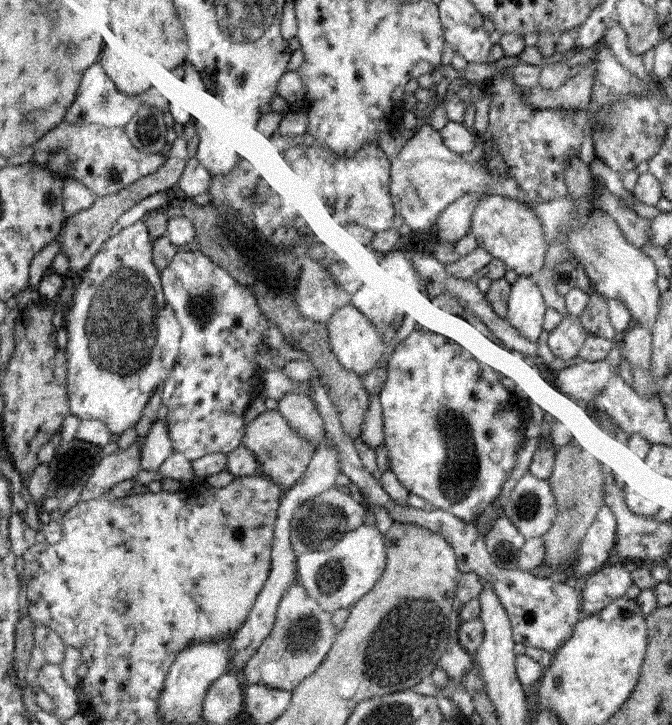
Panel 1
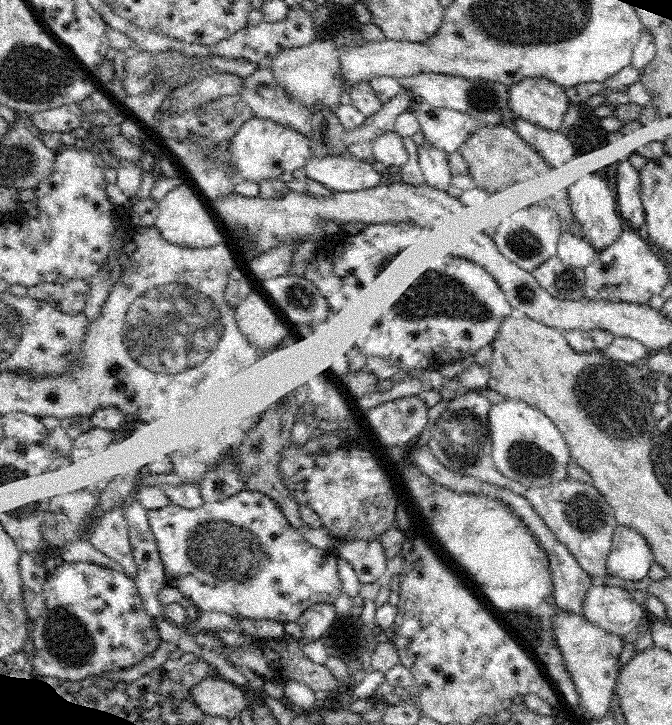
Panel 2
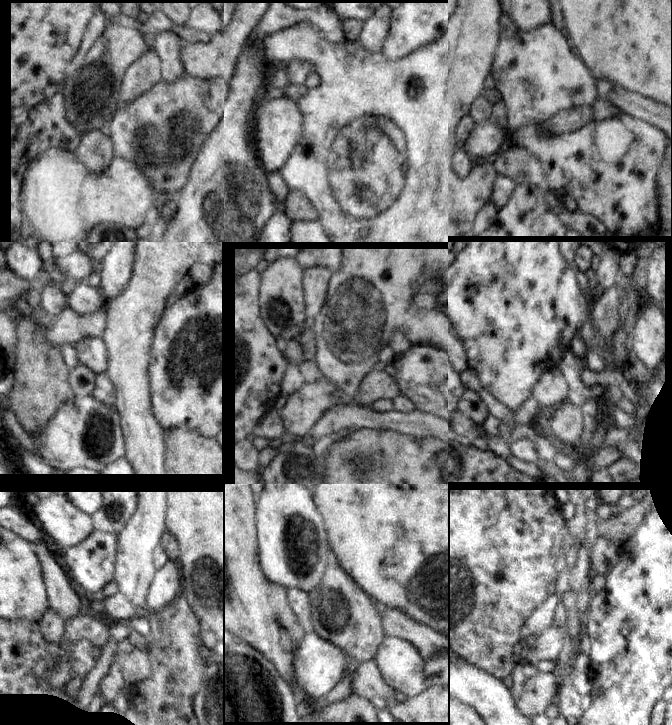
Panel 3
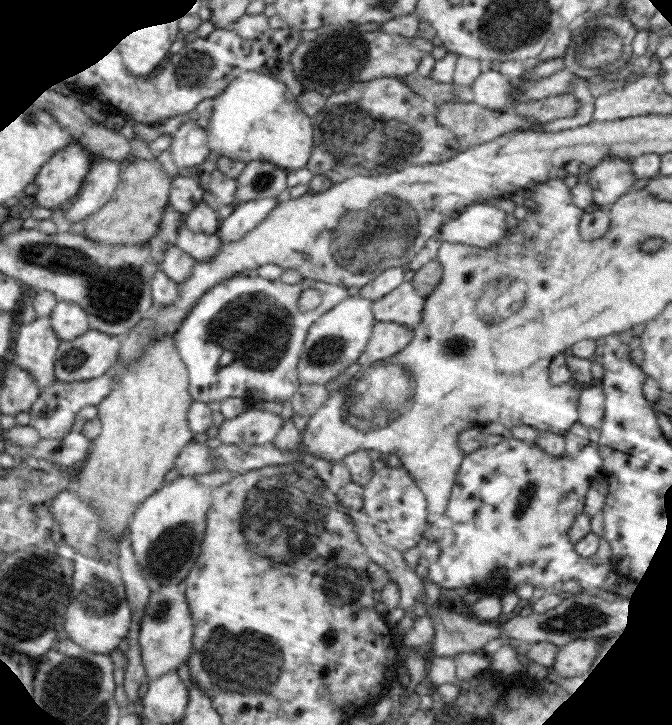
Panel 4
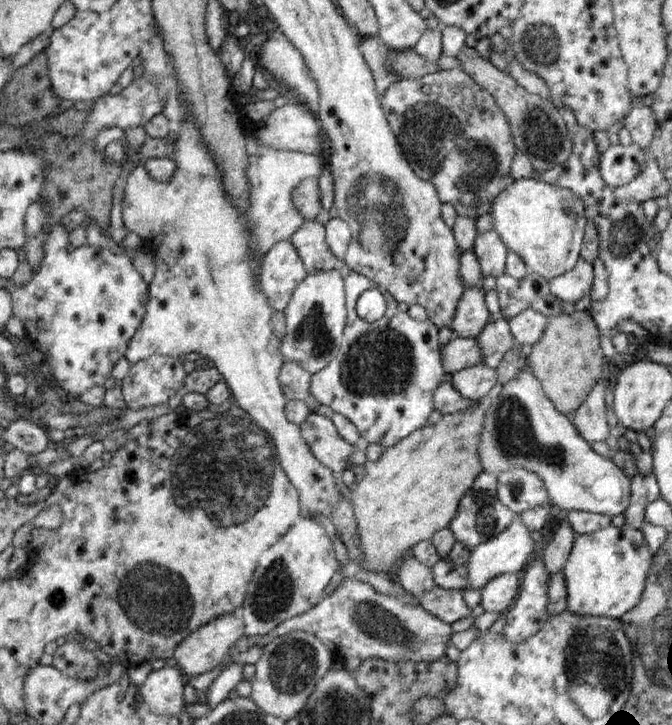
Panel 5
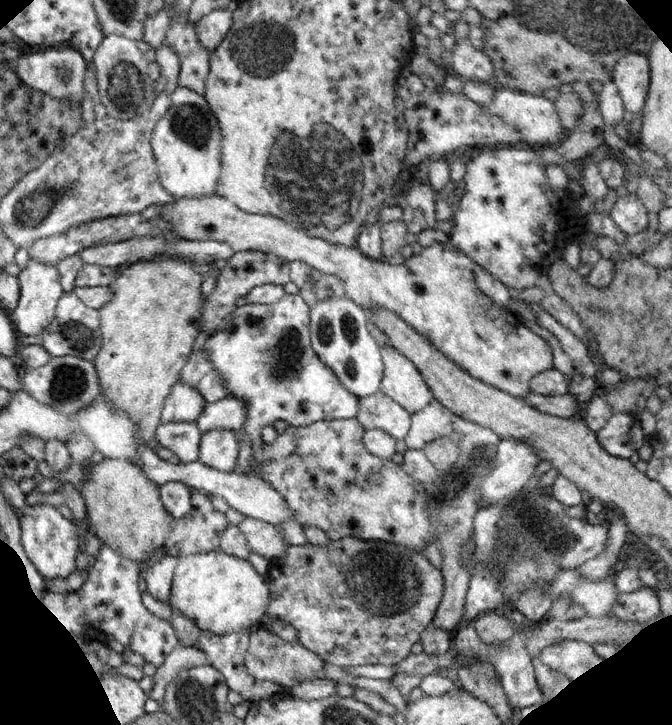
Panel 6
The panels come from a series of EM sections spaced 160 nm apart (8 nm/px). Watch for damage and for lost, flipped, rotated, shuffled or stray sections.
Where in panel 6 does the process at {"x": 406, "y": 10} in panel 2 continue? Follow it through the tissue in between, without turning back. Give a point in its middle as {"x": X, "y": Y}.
{"x": 117, "y": 701}

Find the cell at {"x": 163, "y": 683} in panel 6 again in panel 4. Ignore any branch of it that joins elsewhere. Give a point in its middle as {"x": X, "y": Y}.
{"x": 227, "y": 8}

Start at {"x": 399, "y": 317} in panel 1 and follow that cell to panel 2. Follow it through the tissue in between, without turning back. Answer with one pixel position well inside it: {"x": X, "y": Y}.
{"x": 287, "y": 298}

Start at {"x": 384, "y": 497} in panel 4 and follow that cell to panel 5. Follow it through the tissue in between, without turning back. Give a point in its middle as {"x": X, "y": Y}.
{"x": 152, "y": 383}

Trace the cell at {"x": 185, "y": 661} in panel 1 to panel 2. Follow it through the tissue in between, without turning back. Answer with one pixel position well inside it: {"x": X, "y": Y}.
{"x": 593, "y": 651}

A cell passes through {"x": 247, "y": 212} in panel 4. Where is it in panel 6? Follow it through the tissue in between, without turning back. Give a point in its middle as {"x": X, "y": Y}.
{"x": 219, "y": 449}

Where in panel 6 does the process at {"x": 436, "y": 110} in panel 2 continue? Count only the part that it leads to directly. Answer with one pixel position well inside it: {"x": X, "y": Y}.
{"x": 228, "y": 412}

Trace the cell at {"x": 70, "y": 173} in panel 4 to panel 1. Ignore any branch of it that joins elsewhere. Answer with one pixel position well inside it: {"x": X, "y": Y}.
{"x": 665, "y": 469}

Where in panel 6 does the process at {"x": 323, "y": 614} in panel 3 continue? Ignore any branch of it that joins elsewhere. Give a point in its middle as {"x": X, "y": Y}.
{"x": 211, "y": 28}

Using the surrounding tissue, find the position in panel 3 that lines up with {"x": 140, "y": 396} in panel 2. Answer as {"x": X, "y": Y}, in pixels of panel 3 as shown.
{"x": 429, "y": 164}

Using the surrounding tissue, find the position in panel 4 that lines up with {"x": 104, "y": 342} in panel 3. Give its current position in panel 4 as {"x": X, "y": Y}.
{"x": 184, "y": 248}

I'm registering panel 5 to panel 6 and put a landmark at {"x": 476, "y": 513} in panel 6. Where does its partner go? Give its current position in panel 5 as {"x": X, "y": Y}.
{"x": 308, "y": 121}

